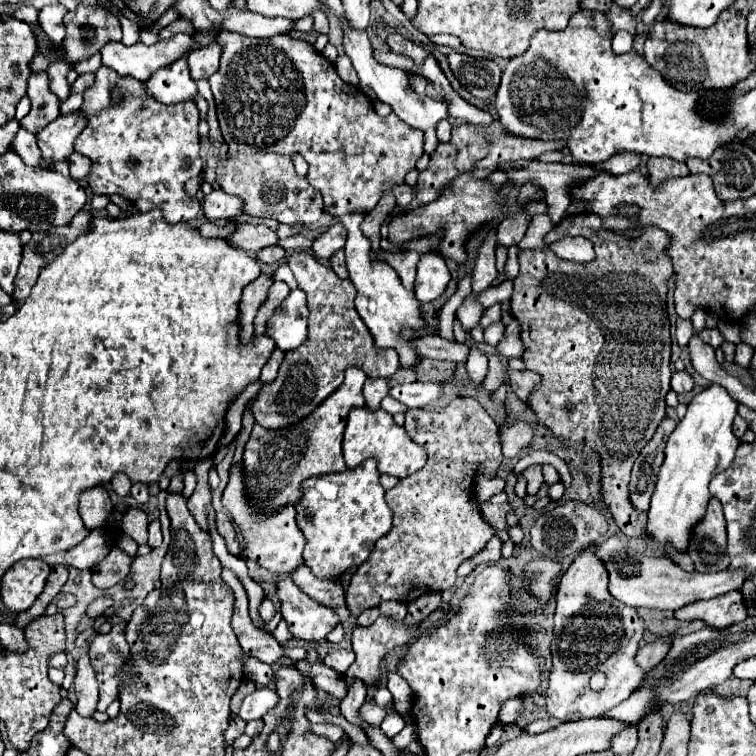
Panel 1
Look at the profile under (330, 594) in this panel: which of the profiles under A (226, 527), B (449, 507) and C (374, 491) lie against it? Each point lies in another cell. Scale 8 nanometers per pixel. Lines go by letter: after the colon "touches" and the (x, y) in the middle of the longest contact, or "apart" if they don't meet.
A: apart
B: touches (346, 602)
C: touches (318, 576)

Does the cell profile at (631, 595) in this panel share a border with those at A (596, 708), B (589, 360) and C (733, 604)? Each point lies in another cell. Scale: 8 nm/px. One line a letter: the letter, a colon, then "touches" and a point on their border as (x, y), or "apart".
A: touches (608, 581)
B: touches (633, 538)
C: touches (708, 598)

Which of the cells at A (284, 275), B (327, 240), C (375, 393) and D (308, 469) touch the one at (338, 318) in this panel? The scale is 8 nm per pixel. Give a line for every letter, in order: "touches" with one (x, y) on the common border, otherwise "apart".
A: touches (293, 274)
B: touches (316, 256)
C: touches (376, 378)
D: touches (320, 402)

